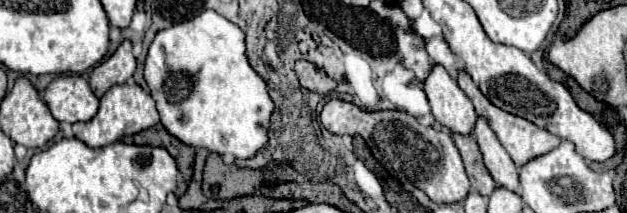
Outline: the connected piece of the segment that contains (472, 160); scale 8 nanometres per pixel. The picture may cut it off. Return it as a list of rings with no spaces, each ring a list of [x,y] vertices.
[[[451,133],[451,135],[455,139],[455,145],[457,145],[461,157],[463,157],[471,187],[481,195],[491,195],[491,191],[495,189],[495,181],[491,179],[487,167],[483,165],[483,157],[481,157],[481,151],[479,151],[473,135],[455,135],[455,133]]]

